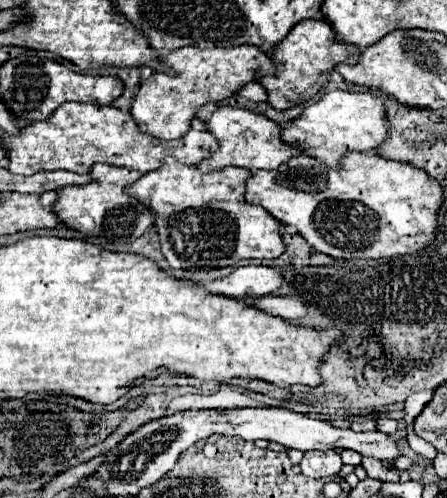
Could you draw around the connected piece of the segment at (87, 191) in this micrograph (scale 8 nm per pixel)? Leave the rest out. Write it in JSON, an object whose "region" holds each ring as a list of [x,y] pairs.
{"region":[[[94,164],[90,168],[90,182],[84,186],[70,186],[70,188],[58,188],[58,200],[54,204],[54,214],[64,222],[68,228],[94,238],[96,244],[102,244],[104,248],[118,250],[128,244],[132,244],[138,236],[142,236],[148,226],[152,226],[154,216],[140,204],[136,198],[128,196],[124,192],[124,186],[138,180],[138,172],[128,168],[116,168],[108,164]]]}

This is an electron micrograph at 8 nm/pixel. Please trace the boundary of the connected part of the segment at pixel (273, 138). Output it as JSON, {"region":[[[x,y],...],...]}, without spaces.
{"region":[[[218,106],[212,112],[212,116],[208,118],[208,122],[204,122],[204,126],[208,132],[212,132],[216,136],[218,148],[210,150],[210,158],[200,160],[200,164],[198,164],[200,172],[212,172],[212,170],[224,168],[224,166],[238,166],[238,168],[248,168],[248,170],[274,170],[280,164],[288,162],[292,156],[302,154],[302,152],[298,152],[298,148],[282,144],[276,122],[272,122],[260,114],[254,114],[250,110]]]}

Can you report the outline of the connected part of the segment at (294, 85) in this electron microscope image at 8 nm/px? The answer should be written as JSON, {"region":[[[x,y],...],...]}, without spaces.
{"region":[[[308,18],[298,22],[290,34],[276,44],[270,52],[268,52],[270,60],[276,66],[276,72],[272,76],[266,76],[260,80],[260,84],[266,88],[268,92],[268,104],[276,110],[284,110],[294,106],[296,102],[308,100],[310,96],[314,96],[324,84],[326,84],[326,74],[340,62],[344,64],[356,64],[360,50],[358,46],[352,44],[342,44],[334,38],[334,30],[330,28],[330,24],[326,24],[324,18]]]}

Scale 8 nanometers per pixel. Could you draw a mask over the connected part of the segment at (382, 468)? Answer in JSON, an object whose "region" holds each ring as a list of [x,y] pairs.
{"region":[[[364,458],[362,466],[370,478],[378,478],[382,482],[402,482],[402,480],[410,478],[410,474],[406,470],[396,470],[396,468],[388,466],[386,462],[380,462],[374,458]]]}

